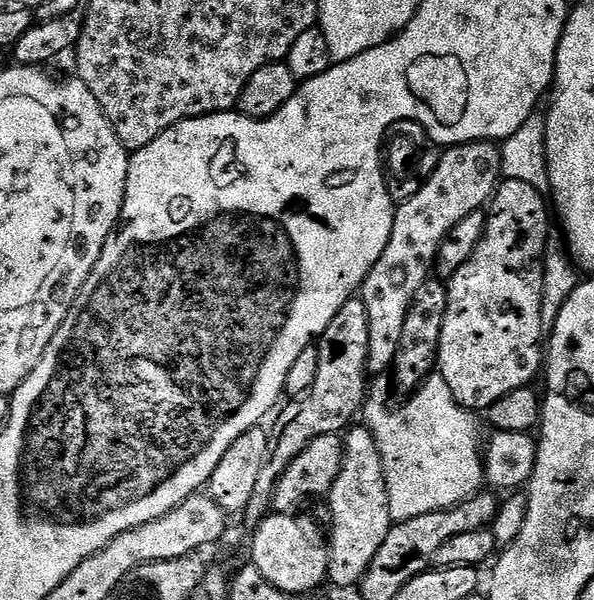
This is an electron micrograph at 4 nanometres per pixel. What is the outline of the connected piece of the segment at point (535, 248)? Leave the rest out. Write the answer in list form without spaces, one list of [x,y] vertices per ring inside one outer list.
[[[503,179],[491,196],[486,213],[485,233],[473,257],[469,257],[447,283],[449,309],[445,309],[445,325],[441,325],[437,364],[437,374],[449,385],[449,393],[472,413],[486,412],[488,407],[501,401],[501,397],[534,384],[535,374],[538,371],[540,374],[545,363],[543,257],[549,242],[547,230],[551,223],[553,227],[548,200],[544,192],[533,185],[525,185],[525,181]]]

